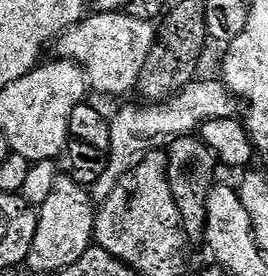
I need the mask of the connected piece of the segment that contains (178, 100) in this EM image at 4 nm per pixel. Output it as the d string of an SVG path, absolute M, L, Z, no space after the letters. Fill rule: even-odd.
M220 79L201 80L189 84L177 96L163 101L161 104L136 102L112 113L109 125L111 126L111 146L108 150L107 170L103 170L103 178L95 182L91 189L94 201L106 200L115 190L115 186L128 174L129 170L139 162L148 152L168 149L180 136L192 136L202 126L210 122L229 122L239 112L239 104L232 92L225 87Z

